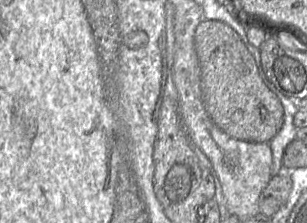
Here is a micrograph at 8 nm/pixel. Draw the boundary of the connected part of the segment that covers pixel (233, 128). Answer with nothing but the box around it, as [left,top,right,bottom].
[194,20,284,142]

